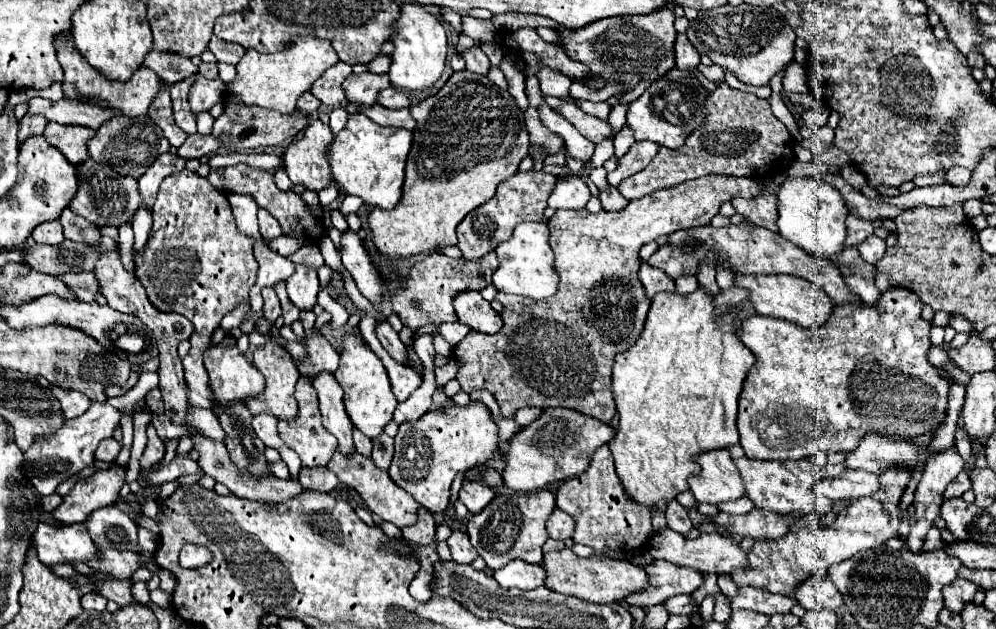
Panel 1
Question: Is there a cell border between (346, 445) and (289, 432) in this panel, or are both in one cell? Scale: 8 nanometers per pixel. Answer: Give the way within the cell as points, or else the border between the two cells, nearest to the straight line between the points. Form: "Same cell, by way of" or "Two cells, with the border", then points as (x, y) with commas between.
Two cells, with the border (308, 377), (311, 385), (318, 393), (323, 425), (327, 431), (330, 431), (337, 438), (337, 450)

